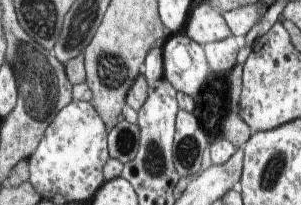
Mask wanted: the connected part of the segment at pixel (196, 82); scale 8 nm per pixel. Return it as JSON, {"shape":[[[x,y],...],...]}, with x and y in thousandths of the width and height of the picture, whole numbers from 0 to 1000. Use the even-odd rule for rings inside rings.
{"shape":[[[611,156],[542,220],[542,376],[591,444],[645,473],[701,346],[671,229]]]}

